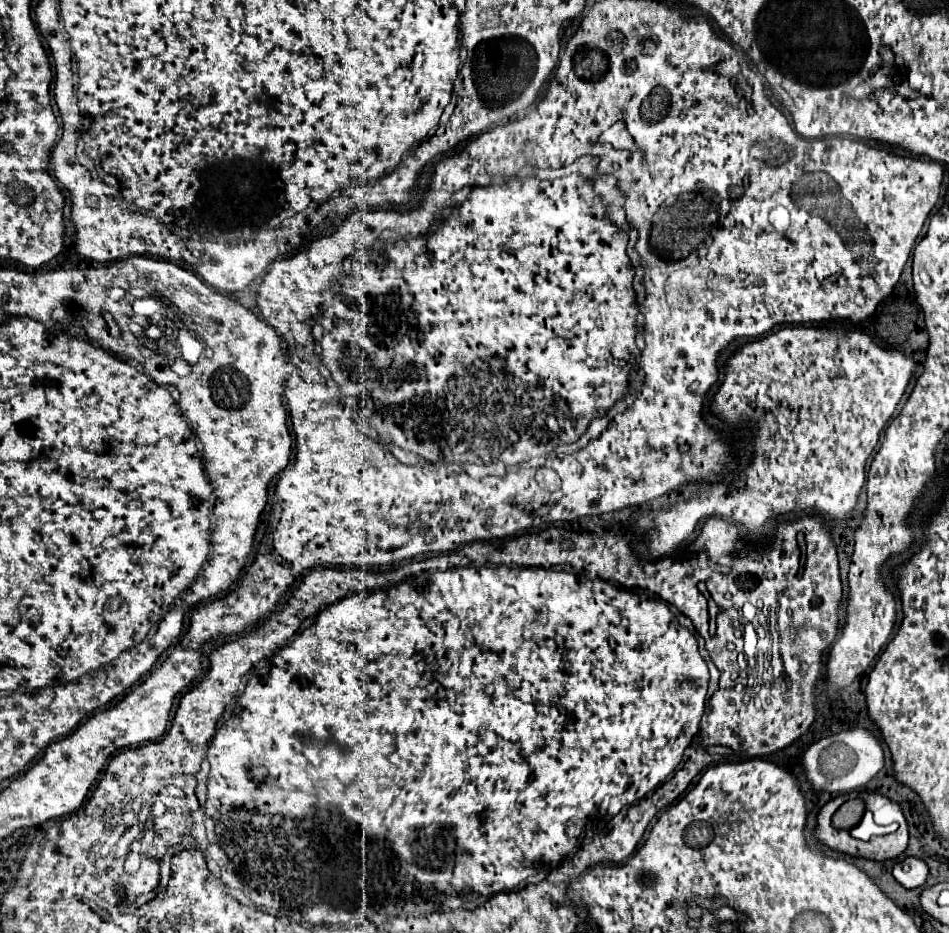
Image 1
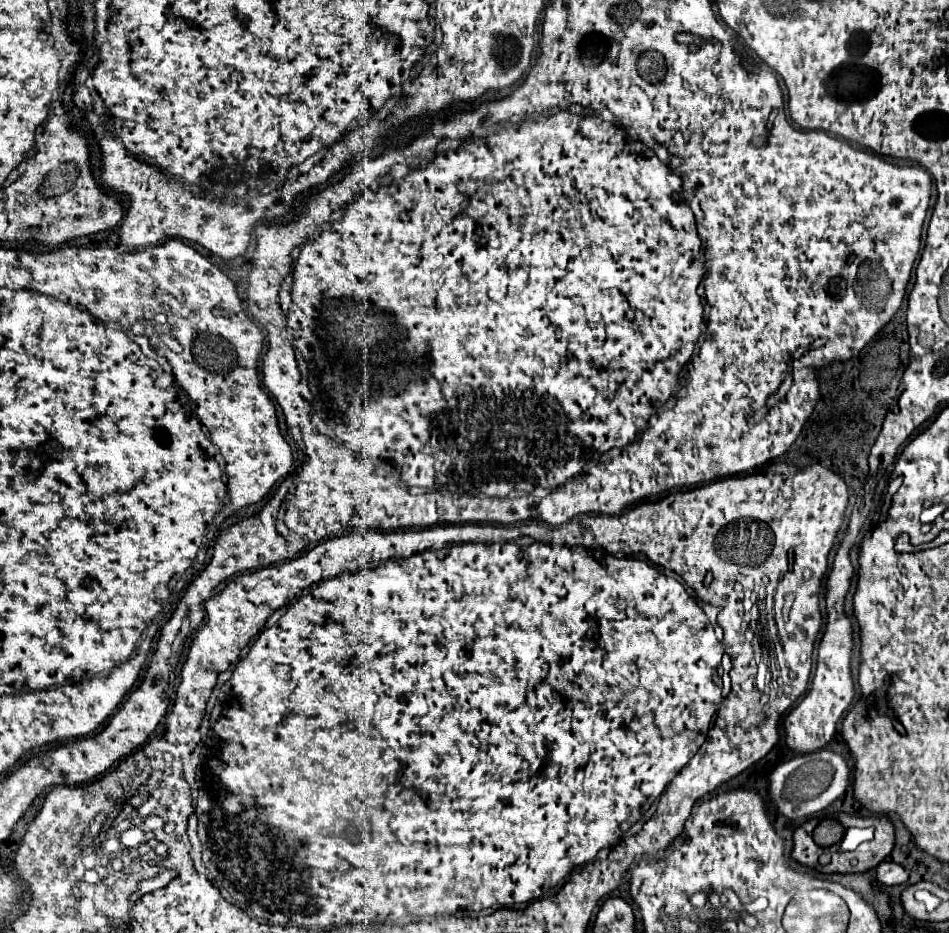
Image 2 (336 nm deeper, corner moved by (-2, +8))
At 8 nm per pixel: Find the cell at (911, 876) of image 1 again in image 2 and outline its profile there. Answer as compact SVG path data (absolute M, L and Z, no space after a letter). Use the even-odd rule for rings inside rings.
M883 861L875 869L875 873L877 873L877 881L883 883L883 885L901 885L901 883L905 883L909 879L907 871L901 865L889 863L889 861Z

